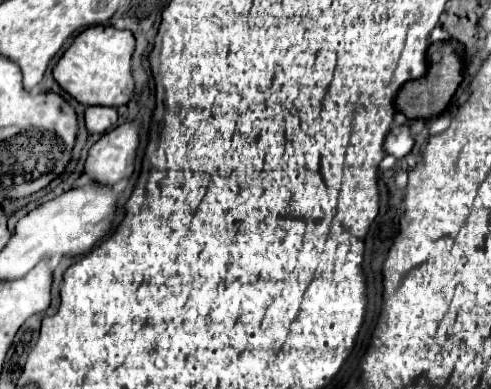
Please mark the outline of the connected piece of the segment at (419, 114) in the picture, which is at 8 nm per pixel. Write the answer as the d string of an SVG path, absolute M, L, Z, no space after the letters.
M445 40L445 42L435 42L427 48L427 72L425 72L425 76L403 84L403 88L395 96L397 112L405 114L411 120L417 120L417 118L429 120L429 118L439 116L449 106L449 102L463 78L461 60L457 56L457 46L461 46L461 44Z

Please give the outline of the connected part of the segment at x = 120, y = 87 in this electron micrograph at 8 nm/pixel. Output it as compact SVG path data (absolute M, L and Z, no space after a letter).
M109 24L89 26L75 36L71 46L63 52L59 62L53 68L53 78L57 84L81 102L85 108L85 128L93 132L109 132L117 126L117 106L123 106L133 96L133 78L131 78L131 56L135 50L135 38L129 30L117 30Z

